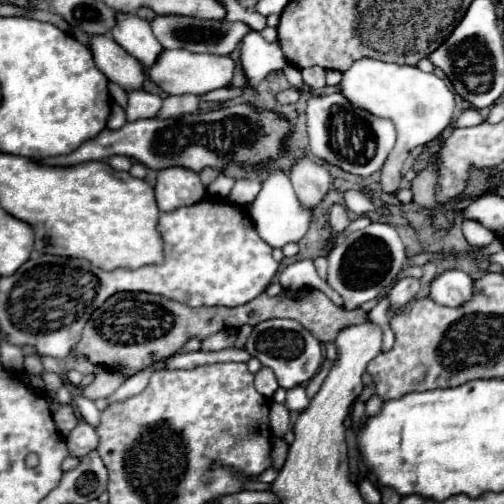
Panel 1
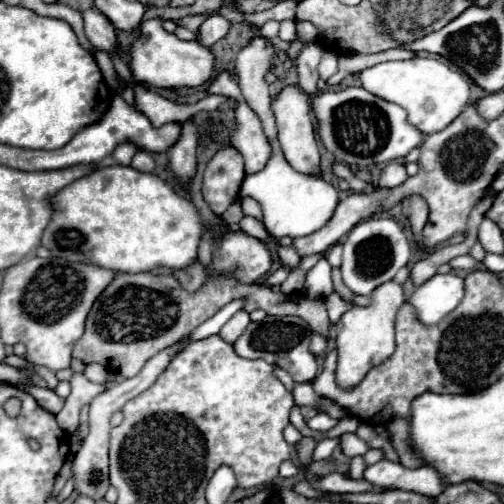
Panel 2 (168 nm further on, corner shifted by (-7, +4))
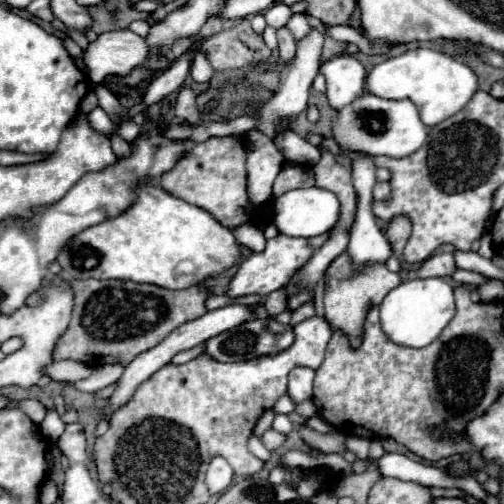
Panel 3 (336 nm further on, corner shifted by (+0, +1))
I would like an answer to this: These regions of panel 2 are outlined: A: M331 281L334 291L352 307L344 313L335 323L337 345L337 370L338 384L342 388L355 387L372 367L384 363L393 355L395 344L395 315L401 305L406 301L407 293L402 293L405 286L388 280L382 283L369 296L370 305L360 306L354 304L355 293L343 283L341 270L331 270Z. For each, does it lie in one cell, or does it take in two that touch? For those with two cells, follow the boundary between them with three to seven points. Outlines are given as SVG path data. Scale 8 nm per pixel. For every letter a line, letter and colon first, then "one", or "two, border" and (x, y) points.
A: one

